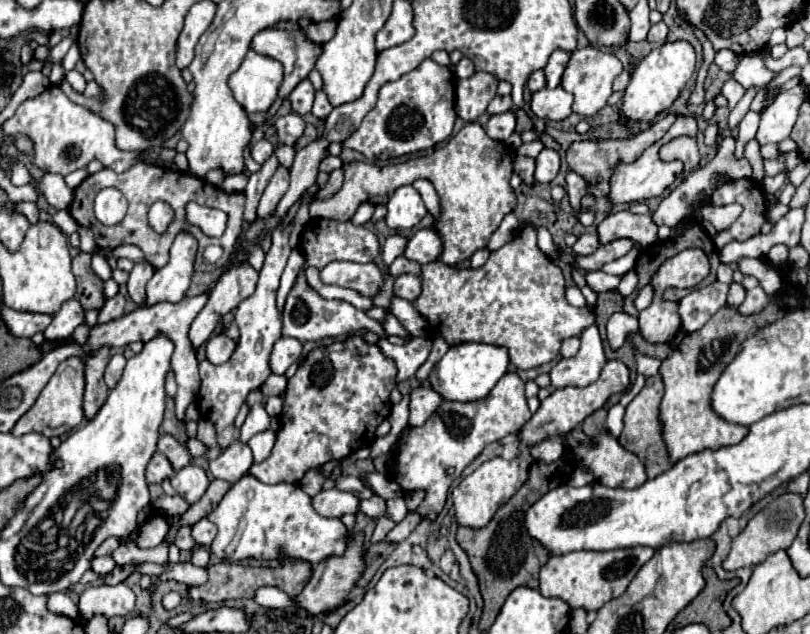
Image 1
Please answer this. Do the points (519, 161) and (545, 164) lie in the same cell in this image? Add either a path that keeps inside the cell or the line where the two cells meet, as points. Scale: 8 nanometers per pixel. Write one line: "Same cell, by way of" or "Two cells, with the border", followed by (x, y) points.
Two cells, with the border (536, 159), (536, 171), (534, 172), (534, 178), (536, 179), (536, 182), (538, 184)

